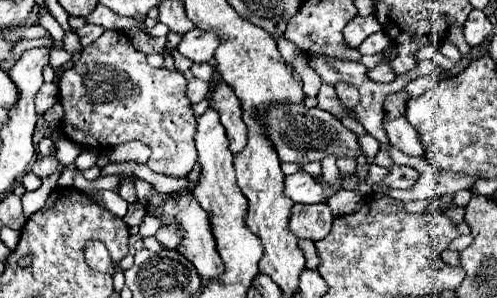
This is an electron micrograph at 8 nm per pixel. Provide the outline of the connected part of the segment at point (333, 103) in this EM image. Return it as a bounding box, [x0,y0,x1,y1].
[317,84,353,118]

